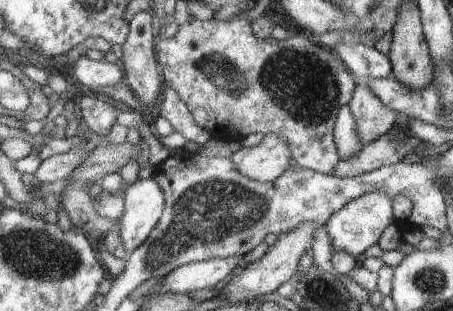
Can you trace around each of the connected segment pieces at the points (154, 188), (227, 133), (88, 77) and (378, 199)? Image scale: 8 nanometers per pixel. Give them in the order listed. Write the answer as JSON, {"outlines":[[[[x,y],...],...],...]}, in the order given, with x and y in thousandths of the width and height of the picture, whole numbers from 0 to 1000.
{"outlines":[[[[338,569],[305,576],[274,617],[276,688],[263,707],[263,752],[285,817],[331,762],[364,682],[364,617]]],[[[525,42],[506,64],[464,61],[459,68],[433,64],[426,58],[417,74],[404,77],[393,90],[393,100],[382,122],[364,122],[362,116],[349,122],[344,138],[344,167],[349,196],[358,212],[358,251],[369,277],[380,277],[395,296],[400,322],[413,334],[426,379],[435,386],[439,405],[448,405],[457,424],[466,424],[466,437],[481,450],[532,457],[541,437],[550,431],[576,424],[581,434],[620,431],[638,469],[642,469],[642,508],[656,527],[664,527],[669,540],[687,540],[695,553],[735,563],[744,527],[748,527],[751,495],[746,486],[746,463],[737,441],[740,395],[748,373],[748,354],[757,341],[768,338],[788,286],[788,248],[773,228],[768,209],[755,196],[755,186],[731,158],[711,141],[695,141],[691,129],[682,129],[682,109],[658,103],[634,116],[631,125],[614,132],[598,122],[572,122],[561,103],[556,71],[547,71],[534,42]]],[[[188,177],[157,206],[157,222],[161,244],[196,280],[199,296],[214,296],[232,277],[254,280],[274,264],[276,251],[276,228],[267,212],[227,193],[203,193]]],[[[832,611],[788,627],[779,650],[764,656],[753,678],[731,695],[726,717],[715,733],[726,759],[733,804],[766,810],[795,839],[801,833],[806,804],[823,785],[834,785],[845,746],[870,714],[874,714],[874,701],[868,640],[863,643],[845,611]]]]}

